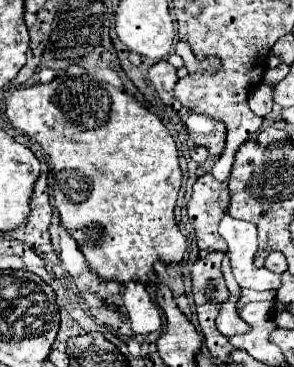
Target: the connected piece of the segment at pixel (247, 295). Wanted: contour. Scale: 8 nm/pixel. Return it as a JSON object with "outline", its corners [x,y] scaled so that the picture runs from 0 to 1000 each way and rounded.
{"outline":[[[827,787],[813,831],[833,826],[833,820],[929,820],[929,815],[935,815],[935,793],[854,793],[854,787]]]}

